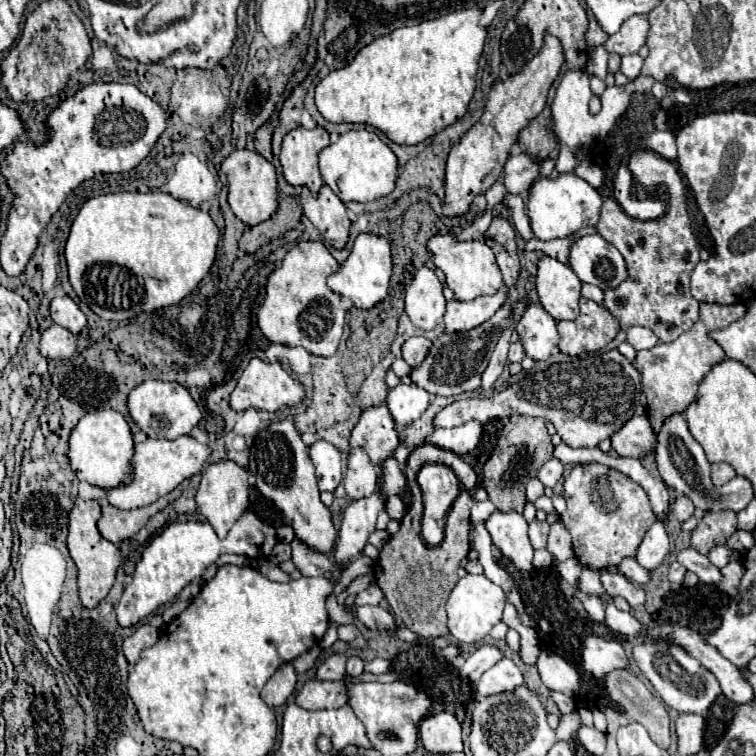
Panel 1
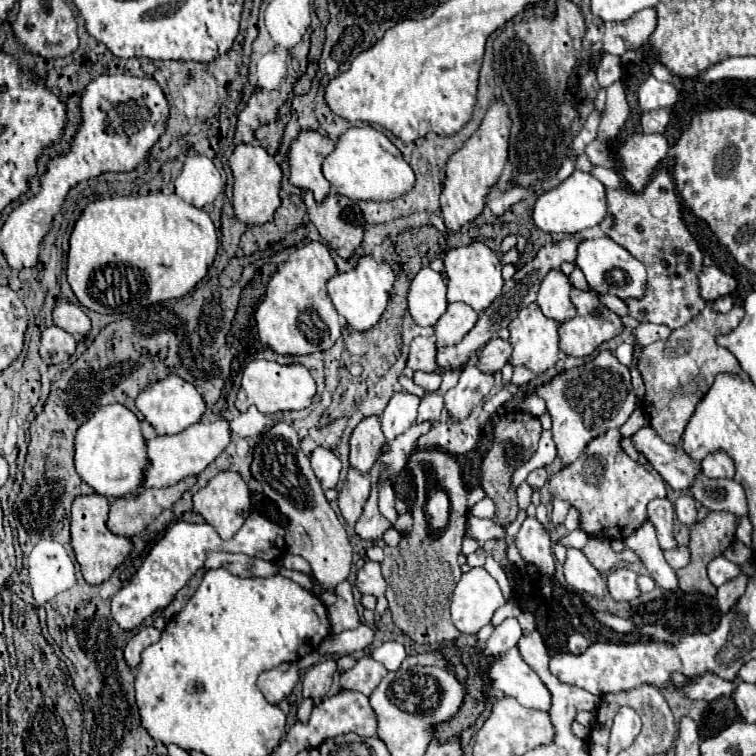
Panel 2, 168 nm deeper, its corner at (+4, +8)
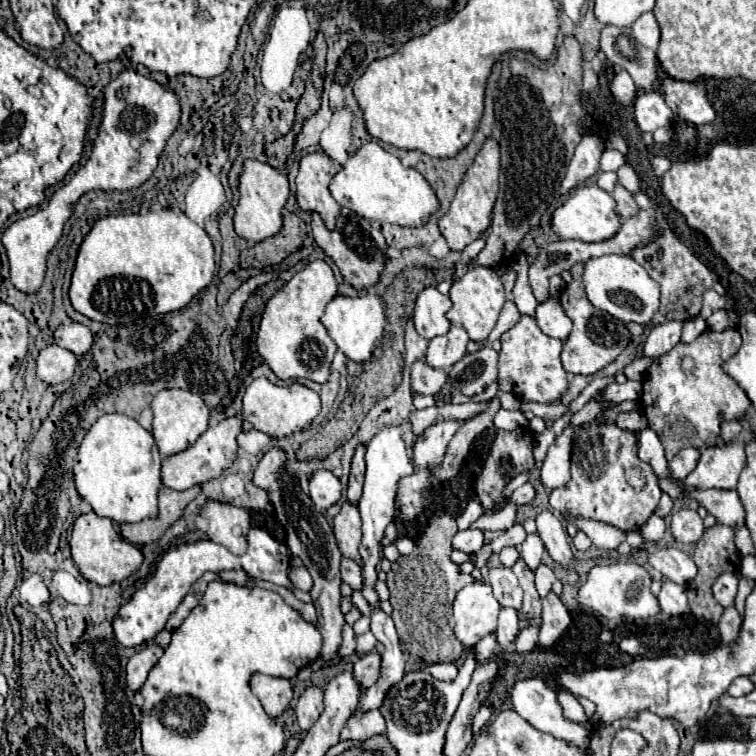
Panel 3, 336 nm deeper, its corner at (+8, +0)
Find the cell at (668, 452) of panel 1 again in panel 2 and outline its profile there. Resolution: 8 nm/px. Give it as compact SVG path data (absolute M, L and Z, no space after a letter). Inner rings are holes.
M700 474L694 480L690 492L708 510L726 510L736 514L738 518L744 518L748 512L744 490L734 480L712 480Z

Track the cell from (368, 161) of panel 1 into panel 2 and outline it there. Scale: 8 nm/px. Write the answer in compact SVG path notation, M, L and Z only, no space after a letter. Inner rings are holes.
M372 126L346 130L336 144L336 150L324 160L324 176L332 184L336 194L350 200L374 200L388 202L408 194L414 188L416 174L402 158L400 150L386 138L386 134Z

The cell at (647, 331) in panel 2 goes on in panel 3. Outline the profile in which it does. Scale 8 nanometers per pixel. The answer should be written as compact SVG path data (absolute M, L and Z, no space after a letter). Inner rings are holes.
M666 322L666 324L658 324L654 330L650 330L646 344L644 344L644 356L650 358L658 358L662 354L666 354L678 340L680 340L680 332L682 332L682 322Z

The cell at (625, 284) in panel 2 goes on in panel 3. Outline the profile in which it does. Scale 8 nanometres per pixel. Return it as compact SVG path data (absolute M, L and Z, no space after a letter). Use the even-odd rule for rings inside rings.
M606 254L600 258L592 258L584 264L584 288L588 294L588 300L598 308L622 322L638 322L646 330L650 330L646 324L650 322L652 314L658 310L660 302L660 286L648 276L648 272L630 256L620 254Z

